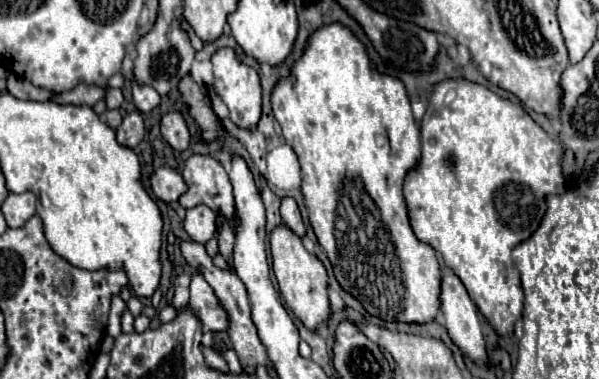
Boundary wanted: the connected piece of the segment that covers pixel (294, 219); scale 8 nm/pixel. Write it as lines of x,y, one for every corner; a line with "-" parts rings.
284,197
282,199
282,207
280,207
280,215
282,215
282,221
284,225
288,225
298,237
304,237
304,221
302,221
302,215
300,215
300,209
296,205
296,201
292,197

